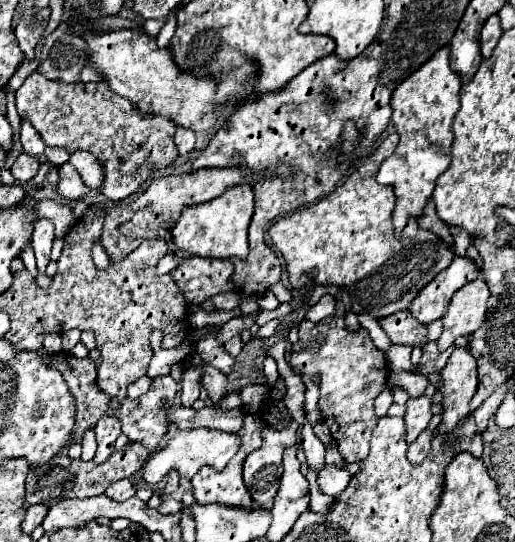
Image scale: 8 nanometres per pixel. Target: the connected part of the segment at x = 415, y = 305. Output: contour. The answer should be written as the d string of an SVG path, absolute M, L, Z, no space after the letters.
M454 256L452 264L436 276L428 286L422 288L422 292L416 296L416 300L410 306L412 316L422 322L430 324L444 316L448 310L448 300L454 296L456 290L460 290L464 284L476 280L480 276L480 270L474 260L466 256Z

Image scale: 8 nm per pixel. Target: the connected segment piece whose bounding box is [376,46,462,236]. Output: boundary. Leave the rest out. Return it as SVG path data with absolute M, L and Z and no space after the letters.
M444 46L392 92L392 124L400 134L400 142L394 154L380 164L376 180L394 188L396 208L392 218L398 236L410 216L422 214L436 186L436 178L450 166L450 144L454 138L450 126L458 112L460 86L460 74L450 68L450 48Z

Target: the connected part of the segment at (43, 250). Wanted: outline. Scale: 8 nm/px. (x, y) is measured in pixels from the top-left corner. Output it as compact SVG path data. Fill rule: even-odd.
M38 220L36 226L34 226L34 234L32 234L32 248L34 248L34 254L36 254L40 274L46 274L46 266L50 262L52 240L54 240L52 222L50 220Z

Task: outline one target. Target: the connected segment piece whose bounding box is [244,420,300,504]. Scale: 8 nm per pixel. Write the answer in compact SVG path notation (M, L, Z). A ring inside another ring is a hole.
M291 420L282 430L266 426L262 430L262 446L246 456L244 482L256 504L266 504L276 496L282 476L282 454L290 446L300 446L298 429L295 420Z

